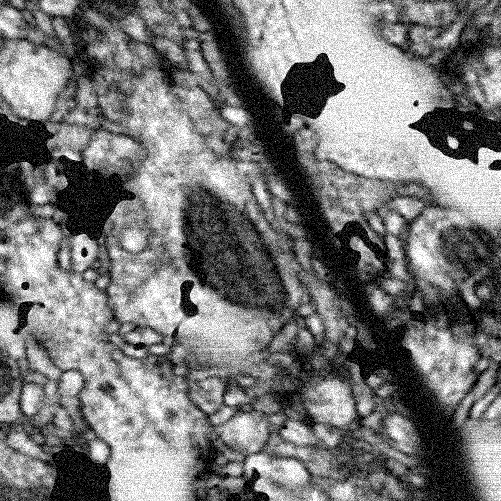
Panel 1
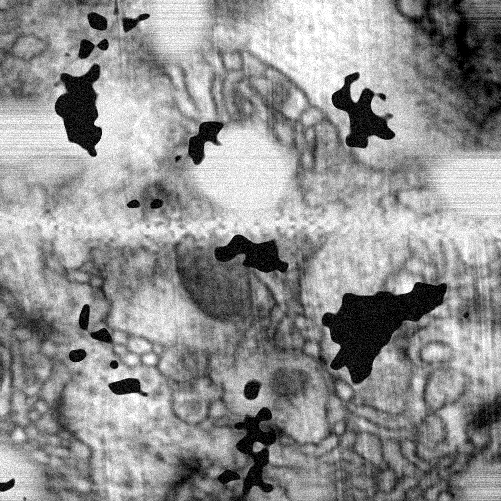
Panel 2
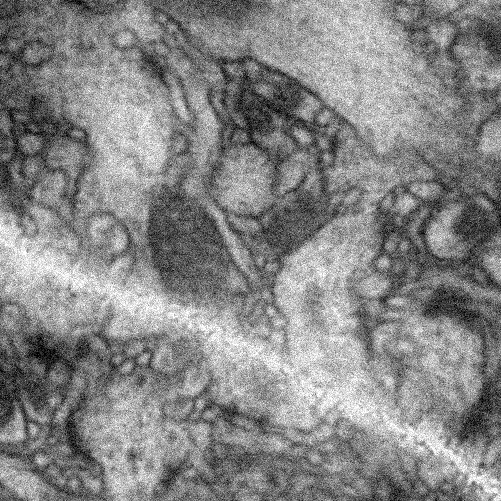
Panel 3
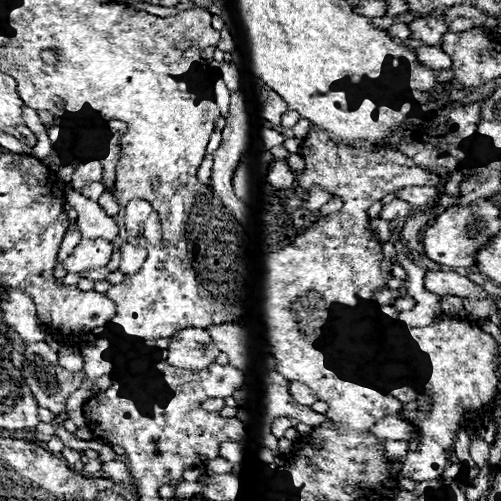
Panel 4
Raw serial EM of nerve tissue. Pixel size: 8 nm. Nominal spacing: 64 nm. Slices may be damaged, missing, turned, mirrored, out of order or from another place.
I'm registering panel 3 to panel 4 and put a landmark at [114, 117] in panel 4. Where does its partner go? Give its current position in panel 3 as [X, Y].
[75, 124]

